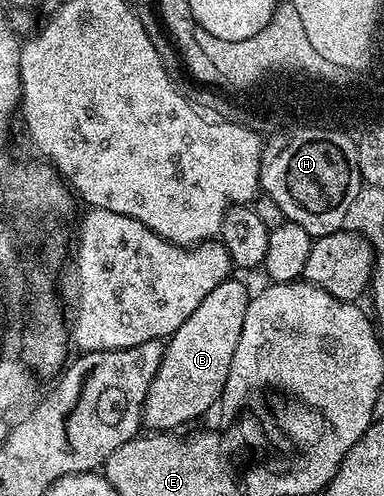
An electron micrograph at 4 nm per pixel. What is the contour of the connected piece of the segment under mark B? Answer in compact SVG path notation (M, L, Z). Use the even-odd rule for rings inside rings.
M230 277L222 281L222 285L217 285L202 300L202 305L198 305L182 325L178 325L176 332L164 343L164 356L158 365L158 373L154 373L154 381L150 381L150 389L146 393L142 420L145 428L156 433L172 433L180 429L176 427L202 418L211 407L213 410L219 404L230 373L230 361L234 361L234 349L238 349L238 337L242 337L242 321L246 321L249 298L250 291L236 277Z

